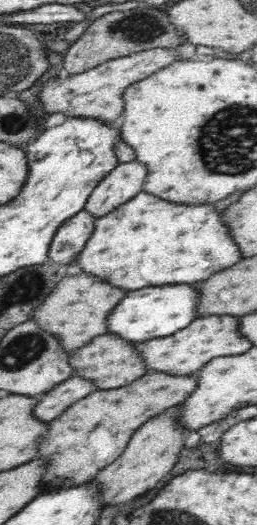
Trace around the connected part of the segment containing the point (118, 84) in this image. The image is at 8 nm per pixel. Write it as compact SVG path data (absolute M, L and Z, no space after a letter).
M157 48L143 52L136 52L129 56L97 65L88 71L76 75L63 75L58 79L45 79L41 86L40 99L43 110L48 114L61 113L69 117L97 119L101 123L118 123L125 110L123 100L125 91L136 82L151 76L154 72L169 66L175 61L190 60L181 58L176 48Z

